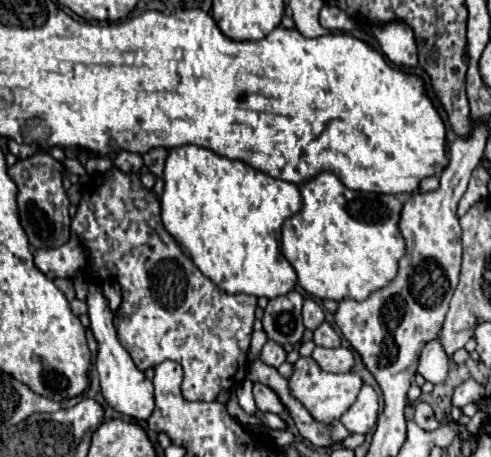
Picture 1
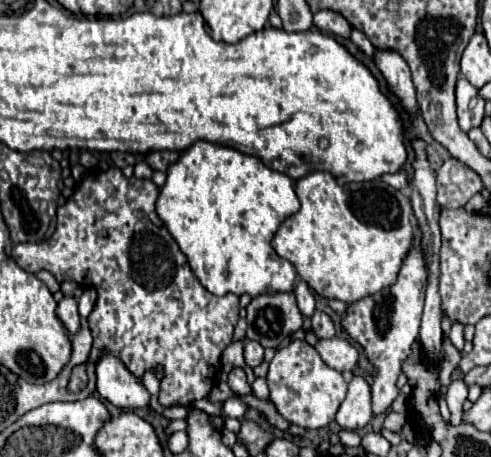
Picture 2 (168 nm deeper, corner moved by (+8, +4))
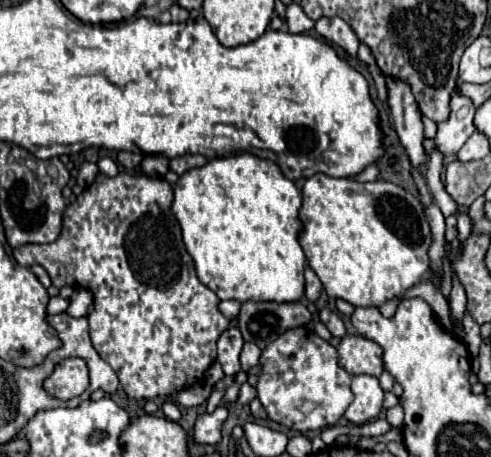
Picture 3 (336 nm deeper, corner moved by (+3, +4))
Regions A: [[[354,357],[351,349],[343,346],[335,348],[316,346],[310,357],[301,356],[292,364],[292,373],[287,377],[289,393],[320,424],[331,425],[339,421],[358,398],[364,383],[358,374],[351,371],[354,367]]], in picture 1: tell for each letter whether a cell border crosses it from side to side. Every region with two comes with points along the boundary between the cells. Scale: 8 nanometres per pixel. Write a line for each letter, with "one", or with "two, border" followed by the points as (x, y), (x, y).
A: two, border (311, 355), (324, 370), (332, 372), (351, 371)

